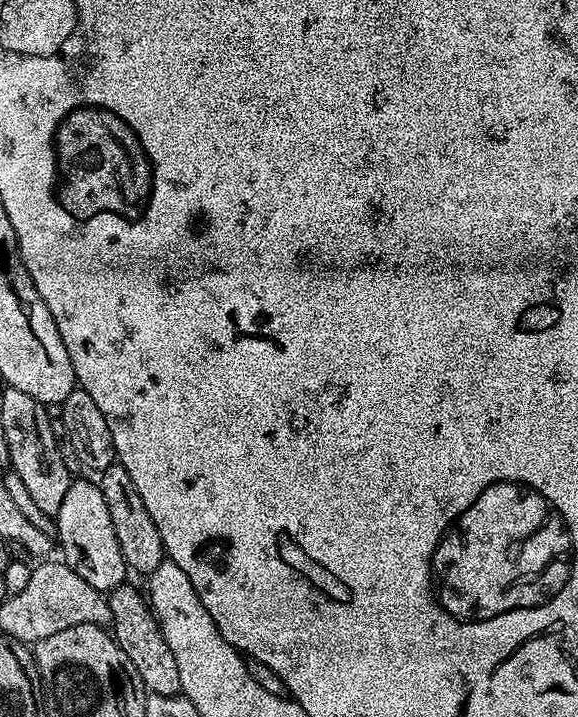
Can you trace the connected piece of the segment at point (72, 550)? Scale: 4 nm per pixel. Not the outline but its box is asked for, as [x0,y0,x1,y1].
[54,478,130,594]

